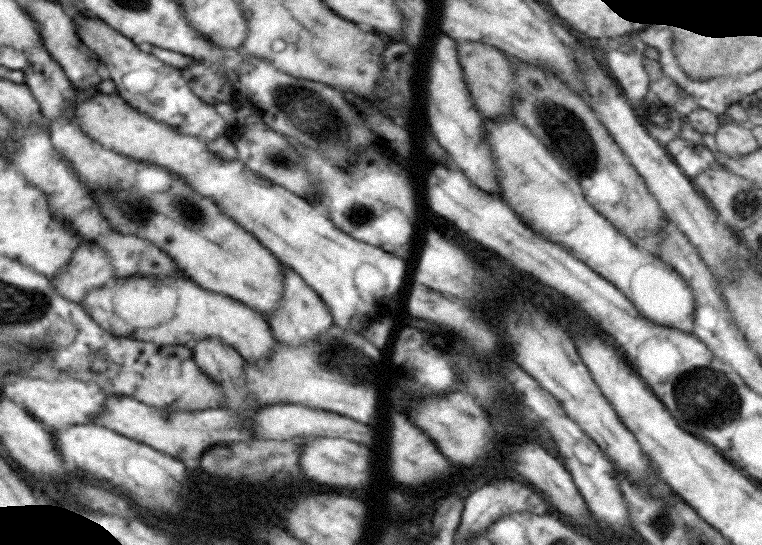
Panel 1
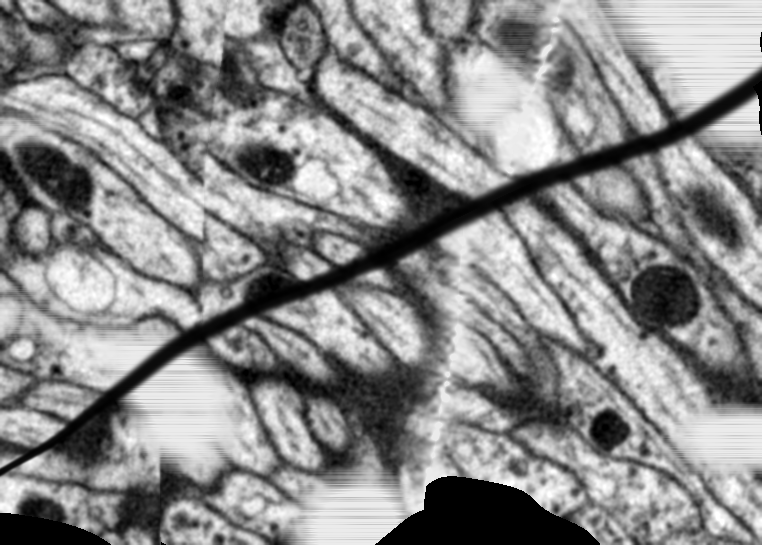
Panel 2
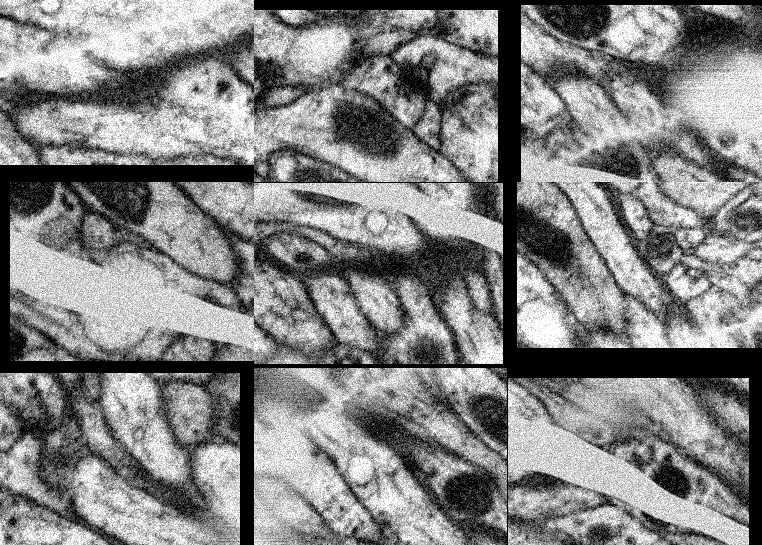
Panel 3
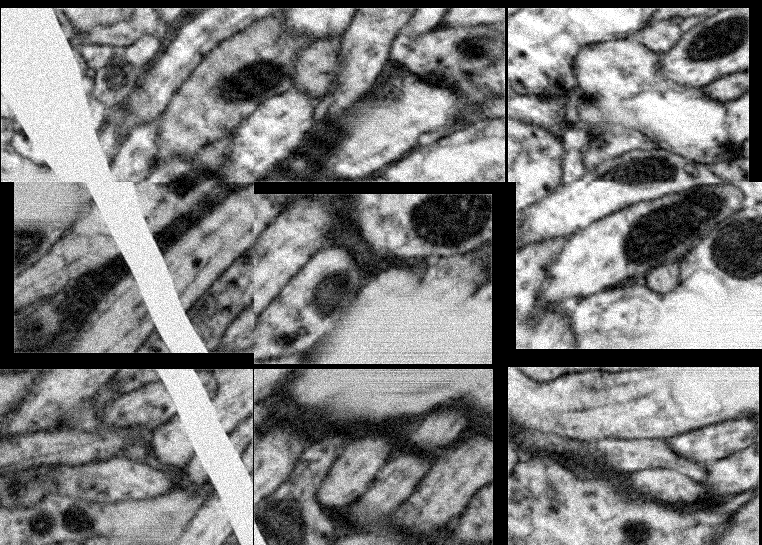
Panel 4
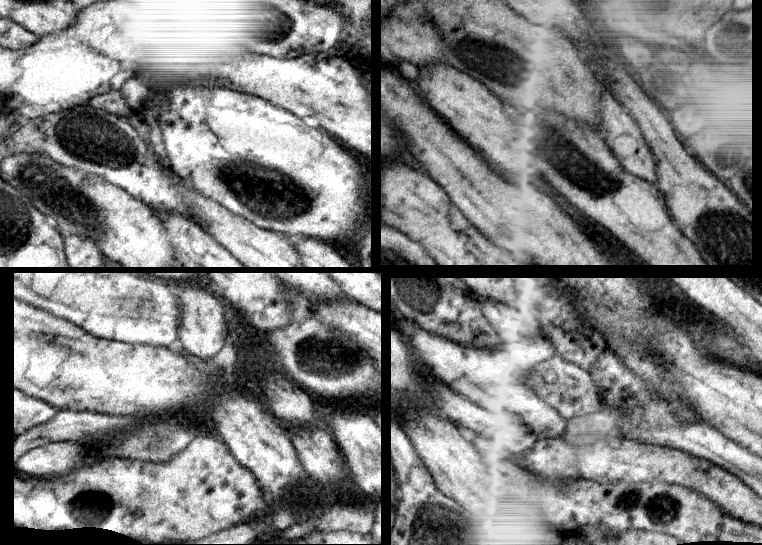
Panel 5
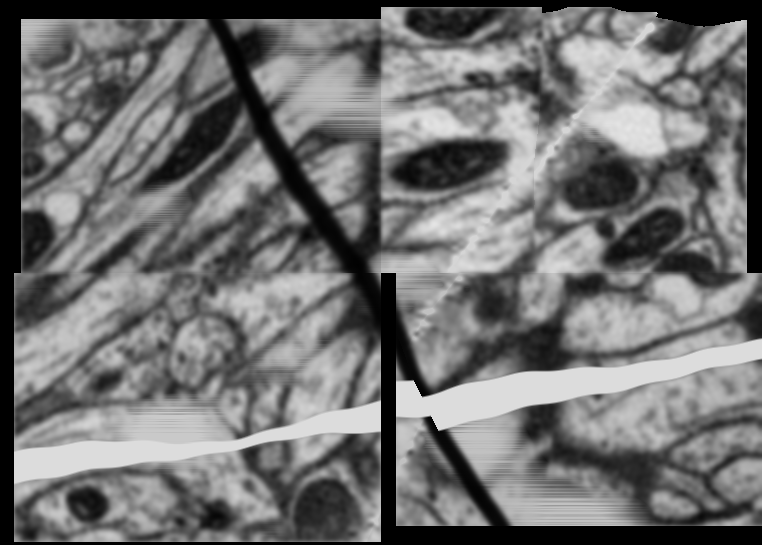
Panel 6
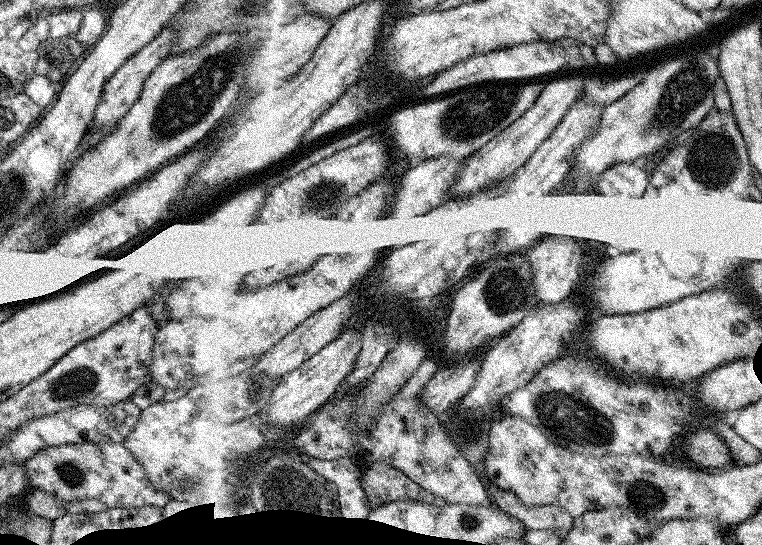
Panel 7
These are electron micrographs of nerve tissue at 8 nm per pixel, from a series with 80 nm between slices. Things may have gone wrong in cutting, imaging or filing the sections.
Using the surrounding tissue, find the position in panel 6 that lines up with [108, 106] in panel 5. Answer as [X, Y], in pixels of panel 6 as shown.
[583, 151]

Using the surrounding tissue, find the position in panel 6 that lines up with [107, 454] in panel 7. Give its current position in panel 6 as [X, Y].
[129, 484]

